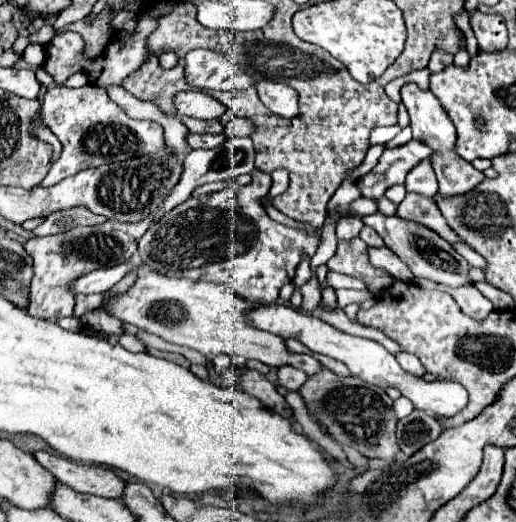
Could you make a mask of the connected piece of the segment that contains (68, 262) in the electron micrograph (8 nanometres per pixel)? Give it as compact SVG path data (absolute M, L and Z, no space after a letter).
M150 214L141 222L117 222L107 220L99 226L77 226L69 232L45 236L45 238L29 238L25 242L25 252L33 258L33 280L31 280L31 302L27 312L35 318L57 320L63 316L73 316L75 296L71 292L73 280L85 276L85 272L101 270L115 266L117 262L127 262L137 252L137 240L147 232L153 223L154 214Z

